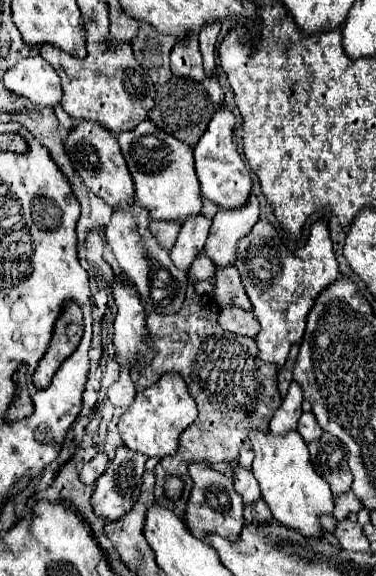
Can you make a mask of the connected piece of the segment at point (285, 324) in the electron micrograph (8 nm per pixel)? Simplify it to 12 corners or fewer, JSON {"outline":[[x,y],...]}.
{"outline":[[267,221],[237,271],[261,325],[257,357],[285,365],[337,259],[325,221],[297,253]]}

